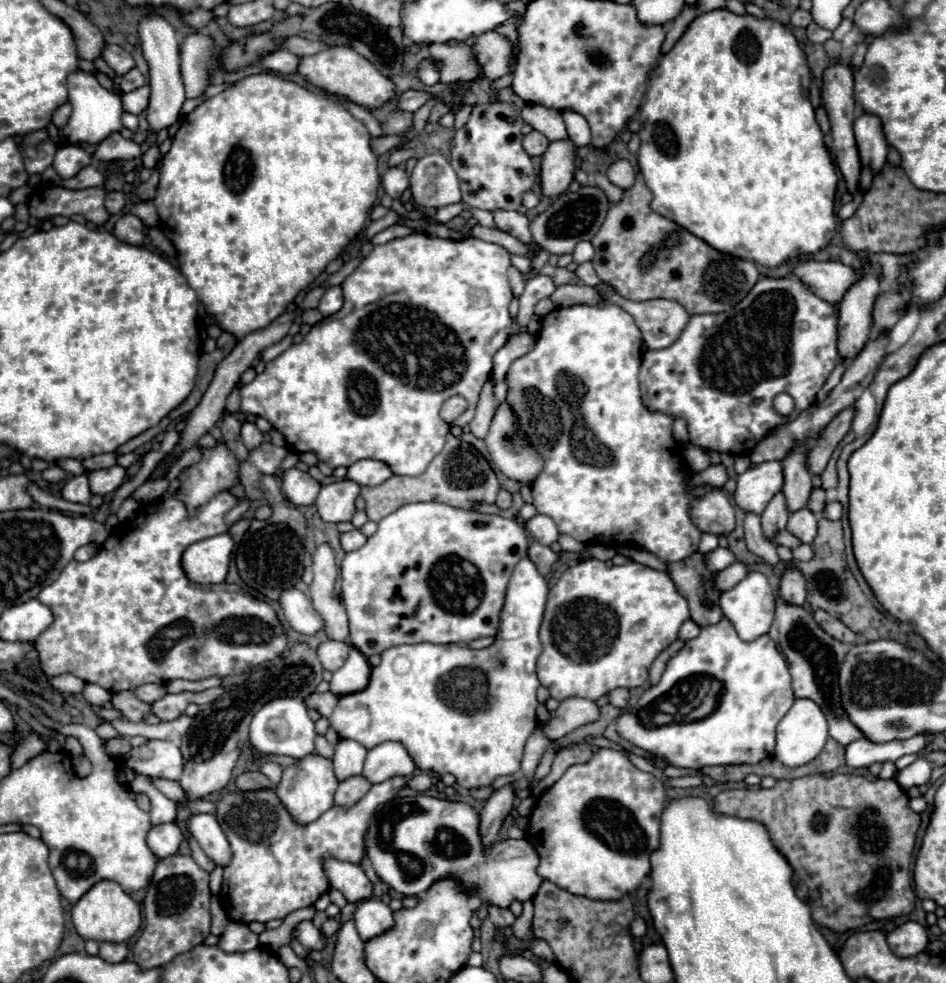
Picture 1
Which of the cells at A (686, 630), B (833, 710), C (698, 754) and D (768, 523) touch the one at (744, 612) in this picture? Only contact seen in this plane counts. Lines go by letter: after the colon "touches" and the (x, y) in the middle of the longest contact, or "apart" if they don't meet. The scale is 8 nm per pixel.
A: apart
B: touches (774, 614)
C: touches (737, 632)
D: apart

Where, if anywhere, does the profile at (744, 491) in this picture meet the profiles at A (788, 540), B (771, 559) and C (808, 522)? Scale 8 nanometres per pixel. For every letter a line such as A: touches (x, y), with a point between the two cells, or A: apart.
A: apart
B: touches (752, 512)
C: apart

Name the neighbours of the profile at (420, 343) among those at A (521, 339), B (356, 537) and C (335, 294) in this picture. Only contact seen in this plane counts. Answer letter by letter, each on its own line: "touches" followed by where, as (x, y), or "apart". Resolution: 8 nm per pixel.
A: touches (496, 351)
B: apart
C: touches (341, 306)

